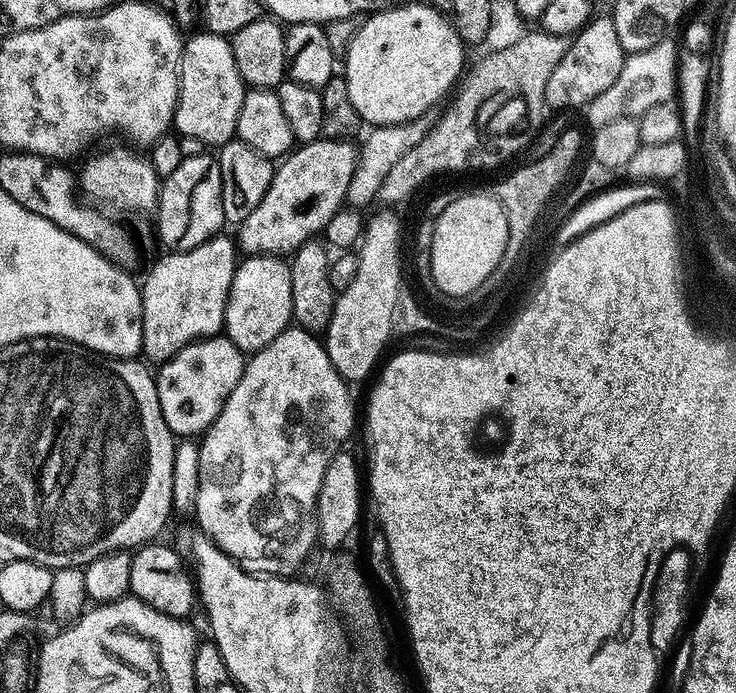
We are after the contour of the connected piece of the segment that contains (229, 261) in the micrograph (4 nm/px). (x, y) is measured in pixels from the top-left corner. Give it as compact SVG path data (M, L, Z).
M224 234L213 236L205 244L199 244L197 248L164 255L168 256L162 257L160 261L157 259L147 269L147 271L149 270L148 277L145 278L144 284L142 280L142 299L140 301L142 342L144 343L142 352L145 357L148 355L150 359L156 360L155 362L169 360L187 344L215 336L223 329L224 307L228 301L228 291L232 285L232 276L236 273L238 263L237 245L233 241L231 244Z

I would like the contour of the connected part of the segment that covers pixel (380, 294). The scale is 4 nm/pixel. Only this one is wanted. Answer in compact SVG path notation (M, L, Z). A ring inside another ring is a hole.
M380 210L365 221L356 252L358 269L350 286L337 295L324 338L328 357L345 381L360 380L369 374L390 334L392 321L396 318L394 306L402 291L401 238L400 220L392 210Z

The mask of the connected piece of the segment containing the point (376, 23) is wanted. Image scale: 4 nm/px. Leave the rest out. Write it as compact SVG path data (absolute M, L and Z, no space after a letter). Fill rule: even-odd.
M431 3L404 4L394 8L385 8L382 12L373 12L368 20L352 36L348 44L348 57L344 60L342 77L349 92L351 111L368 123L368 126L397 125L416 122L431 104L445 99L449 90L457 83L465 69L465 45L460 35L448 20Z

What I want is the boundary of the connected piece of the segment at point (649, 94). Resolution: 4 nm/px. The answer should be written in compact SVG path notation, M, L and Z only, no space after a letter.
M670 38L660 40L653 48L631 53L610 89L604 90L598 98L587 105L588 122L591 129L600 128L622 118L637 119L646 110L663 103L669 103L677 87L677 60L679 49Z

